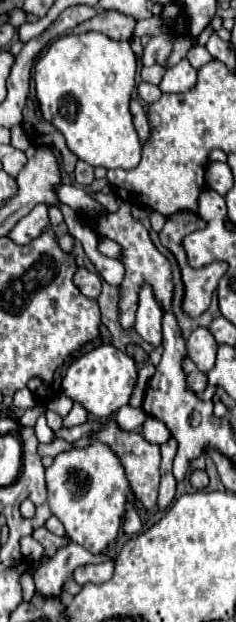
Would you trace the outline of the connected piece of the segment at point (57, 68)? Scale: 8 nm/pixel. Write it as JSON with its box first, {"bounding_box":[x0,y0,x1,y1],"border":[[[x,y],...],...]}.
{"bounding_box":[33,33,141,169],"border":[[[101,33],[59,37],[37,59],[33,79],[43,119],[63,133],[71,153],[93,167],[133,169],[141,161],[141,141],[129,111],[135,69],[129,41],[113,41]]]}

